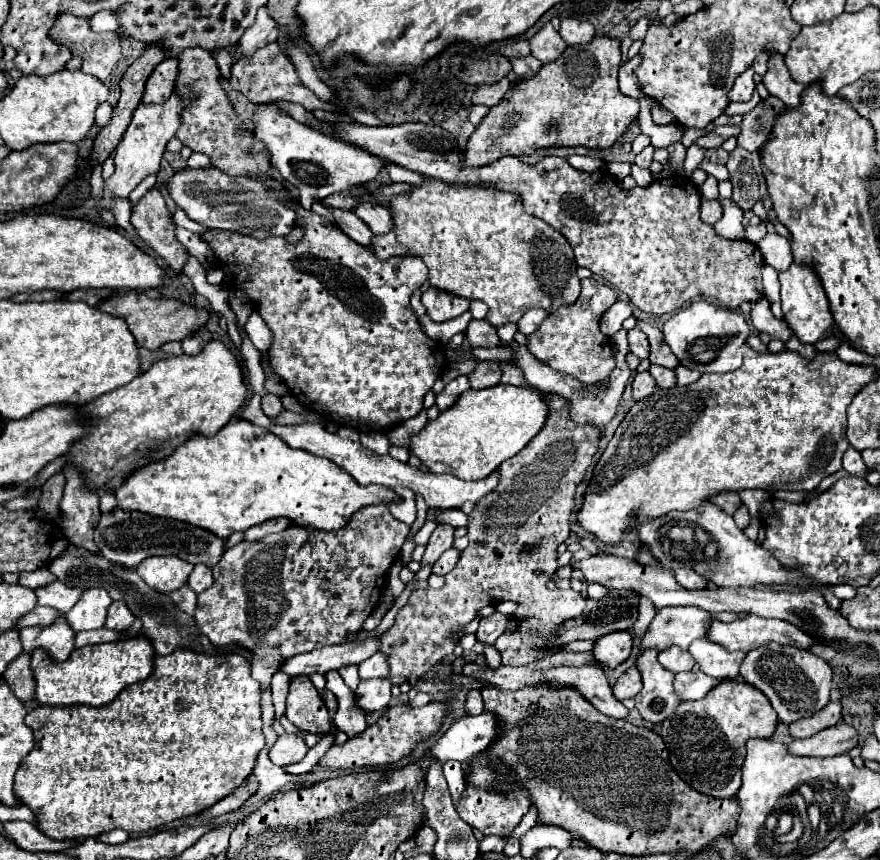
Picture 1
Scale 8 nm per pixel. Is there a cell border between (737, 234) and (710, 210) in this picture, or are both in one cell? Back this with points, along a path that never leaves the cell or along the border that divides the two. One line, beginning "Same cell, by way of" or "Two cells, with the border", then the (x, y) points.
Two cells, with the border (713, 225), (715, 224), (715, 222), (718, 222), (723, 215), (723, 207), (721, 206), (720, 201)

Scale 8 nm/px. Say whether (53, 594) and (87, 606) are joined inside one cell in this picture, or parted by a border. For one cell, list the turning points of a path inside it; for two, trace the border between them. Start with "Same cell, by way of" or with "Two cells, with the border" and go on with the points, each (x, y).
Two cells, with the border (64, 615), (79, 601), (84, 591)

